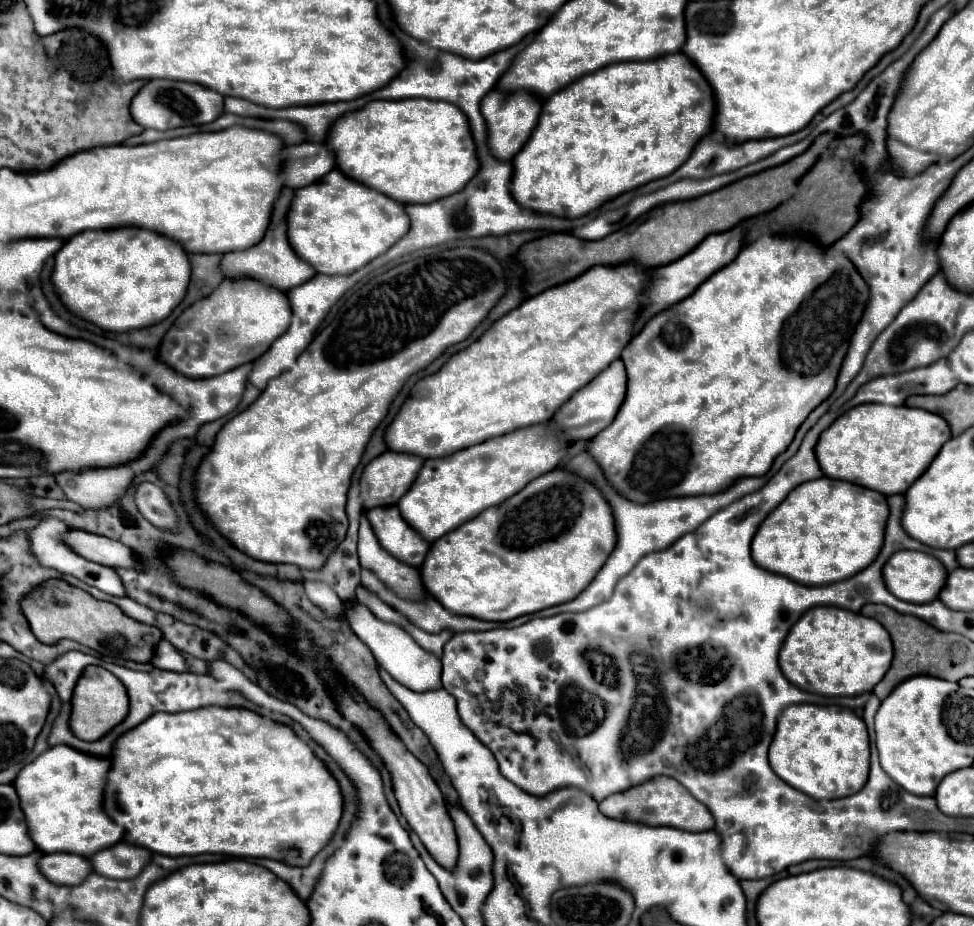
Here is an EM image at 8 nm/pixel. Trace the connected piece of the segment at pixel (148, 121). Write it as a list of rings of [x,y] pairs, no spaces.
[[[151,80],[131,102],[131,116],[137,124],[155,130],[169,130],[177,126],[199,126],[213,122],[223,114],[223,96],[201,84],[177,82],[177,80]]]

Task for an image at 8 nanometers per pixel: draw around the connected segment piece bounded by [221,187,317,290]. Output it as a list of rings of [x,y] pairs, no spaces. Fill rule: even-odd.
[[[287,187],[281,191],[279,200],[275,204],[275,210],[273,210],[271,226],[269,226],[265,238],[261,240],[261,244],[255,244],[253,248],[239,250],[239,252],[229,252],[223,256],[221,268],[223,268],[225,276],[243,276],[245,274],[245,276],[257,278],[261,282],[267,282],[271,286],[277,286],[279,290],[289,290],[289,288],[295,288],[297,284],[303,284],[305,280],[309,280],[317,274],[309,264],[303,264],[303,260],[299,260],[299,256],[293,254],[291,244],[287,240],[287,210],[291,205],[294,192],[293,189]]]

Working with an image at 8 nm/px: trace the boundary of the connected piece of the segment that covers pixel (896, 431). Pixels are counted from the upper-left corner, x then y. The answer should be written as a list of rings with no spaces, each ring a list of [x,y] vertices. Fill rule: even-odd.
[[[861,404],[841,414],[827,430],[821,432],[815,446],[817,462],[827,478],[847,480],[885,496],[903,494],[905,488],[925,472],[941,444],[951,438],[943,418],[919,408]]]

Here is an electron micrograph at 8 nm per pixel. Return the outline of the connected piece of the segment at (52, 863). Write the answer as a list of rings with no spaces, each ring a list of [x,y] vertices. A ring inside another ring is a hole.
[[[69,852],[45,854],[39,860],[39,868],[51,882],[65,884],[65,886],[81,884],[93,872],[89,858],[79,854],[69,854]]]

